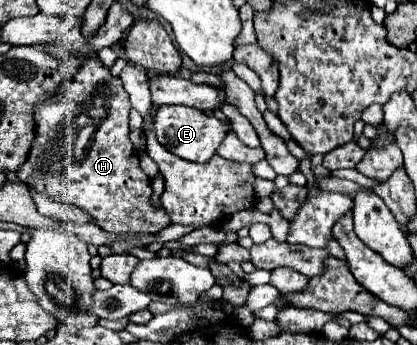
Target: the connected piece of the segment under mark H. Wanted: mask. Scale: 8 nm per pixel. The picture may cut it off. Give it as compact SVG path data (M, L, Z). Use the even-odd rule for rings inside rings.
M91 55L81 61L81 67L73 79L67 81L65 89L53 99L53 103L55 105L47 105L47 101L43 101L35 107L35 141L31 145L27 163L23 163L17 173L19 179L33 185L41 193L47 193L55 201L85 209L103 231L137 235L135 241L125 239L111 243L115 253L129 253L131 247L147 247L151 243L147 235L167 227L169 217L163 209L153 209L151 205L151 179L139 167L139 155L129 139L131 101L123 89L123 81L119 81L119 77L115 77L97 55Z

